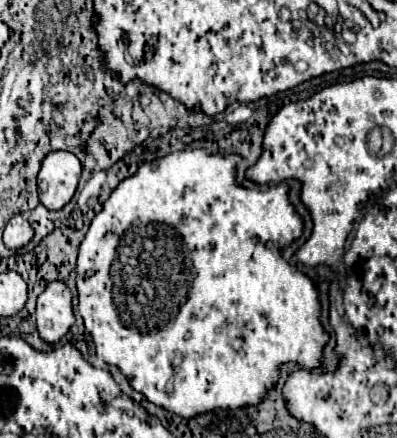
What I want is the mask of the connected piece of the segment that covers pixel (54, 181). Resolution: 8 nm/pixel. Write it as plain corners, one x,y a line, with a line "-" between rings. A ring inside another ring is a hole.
60,150
49,153
37,176
40,202
50,210
60,210
68,204
76,192
81,171
81,162
74,154

